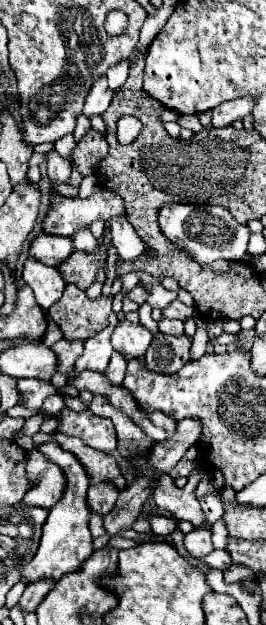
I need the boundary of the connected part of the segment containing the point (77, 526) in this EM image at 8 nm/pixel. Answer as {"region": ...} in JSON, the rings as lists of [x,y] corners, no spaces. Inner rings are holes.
{"region":[[[55,441],[41,445],[39,451],[45,453],[53,463],[57,463],[61,467],[69,485],[63,493],[63,499],[49,509],[49,517],[43,525],[39,549],[37,549],[35,557],[31,559],[31,563],[21,571],[21,579],[25,583],[35,583],[35,581],[41,581],[41,579],[59,581],[65,573],[73,573],[73,571],[81,569],[83,561],[89,559],[91,553],[93,553],[93,539],[91,539],[91,533],[89,533],[91,513],[89,513],[89,507],[85,505],[85,497],[87,497],[87,489],[89,489],[89,475],[85,473],[83,465],[75,459],[75,455],[63,451]]]}

